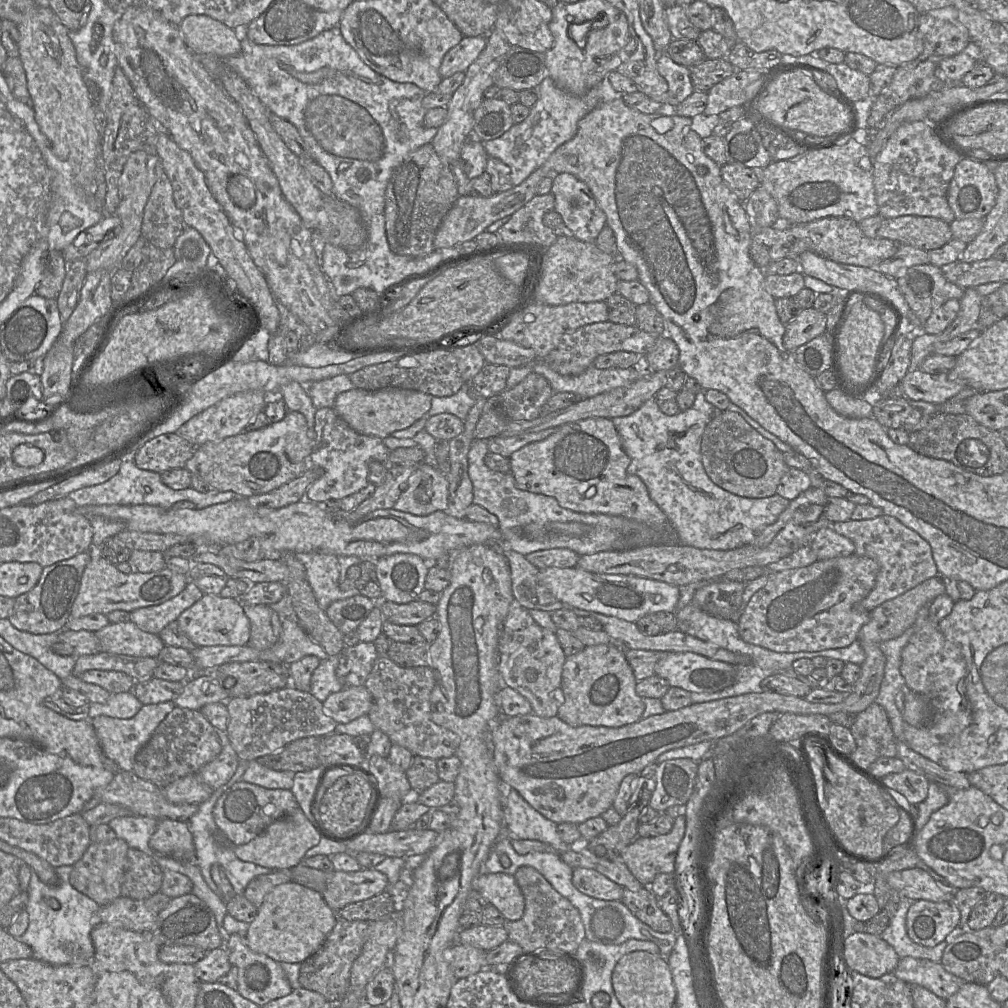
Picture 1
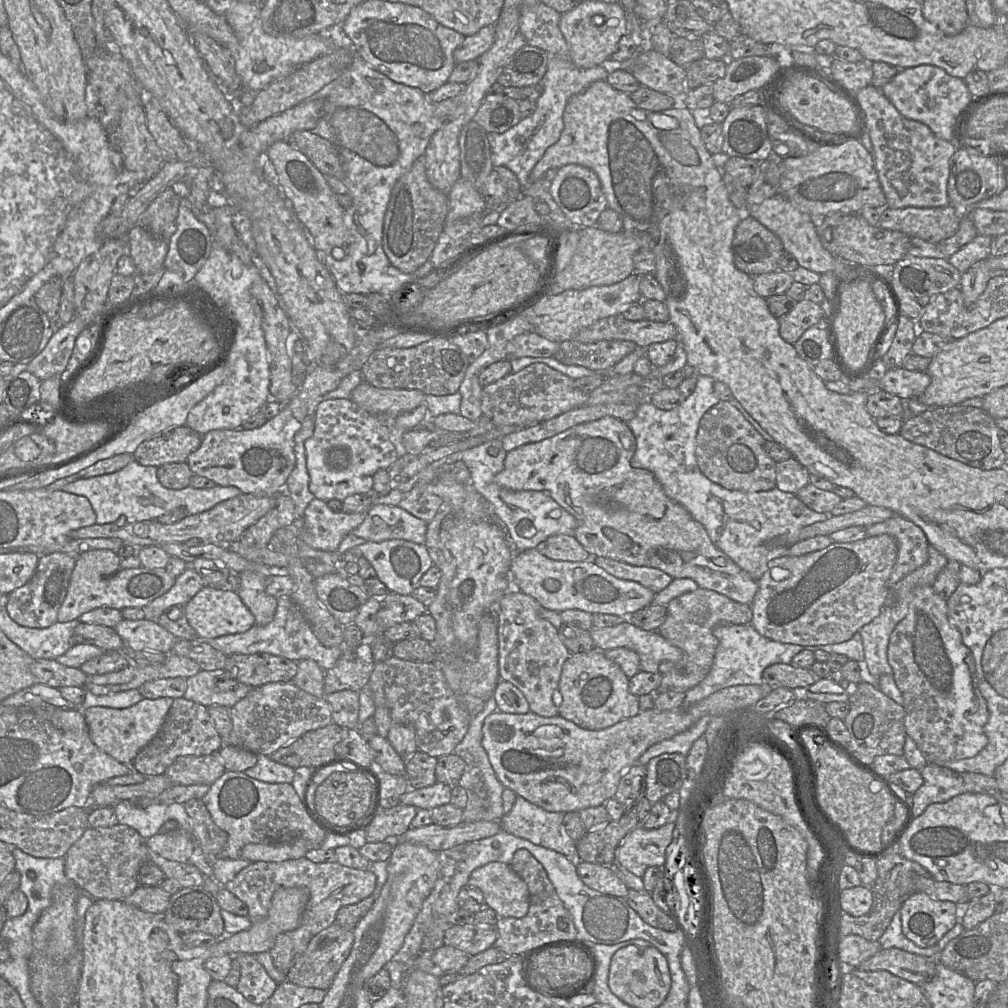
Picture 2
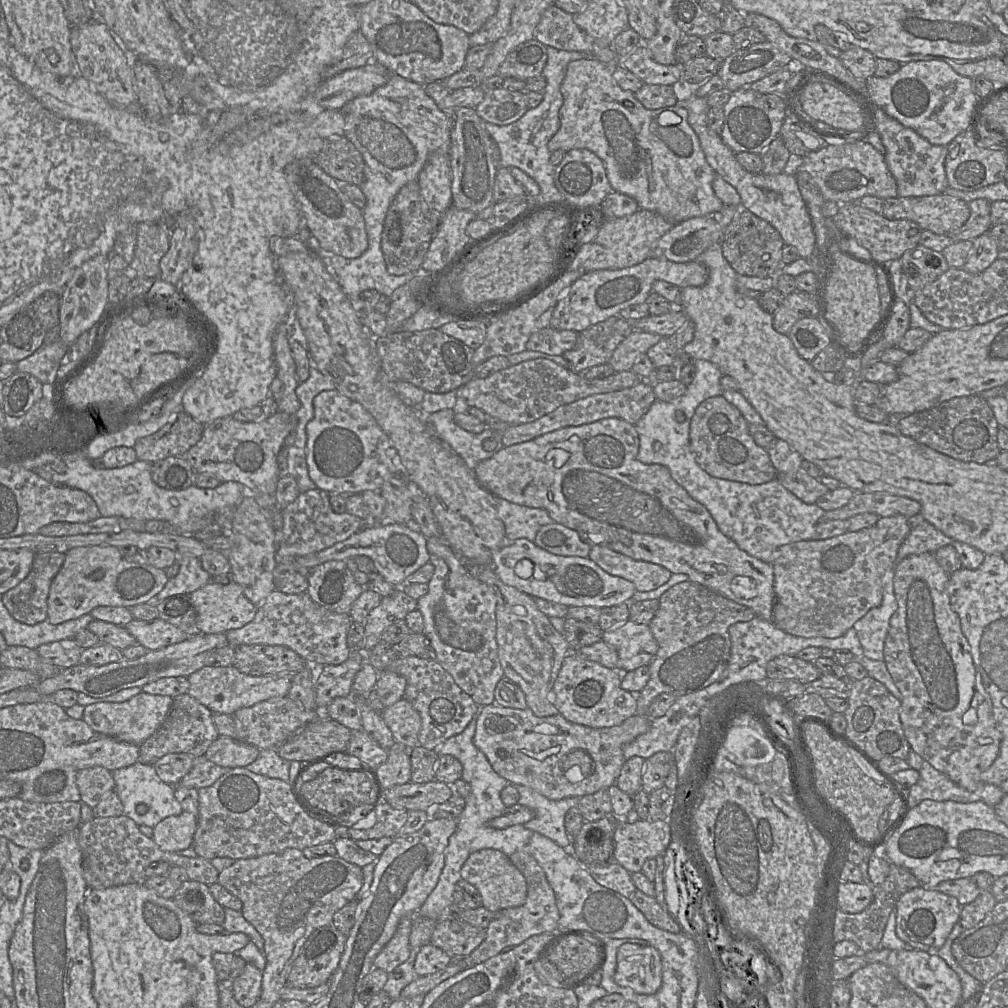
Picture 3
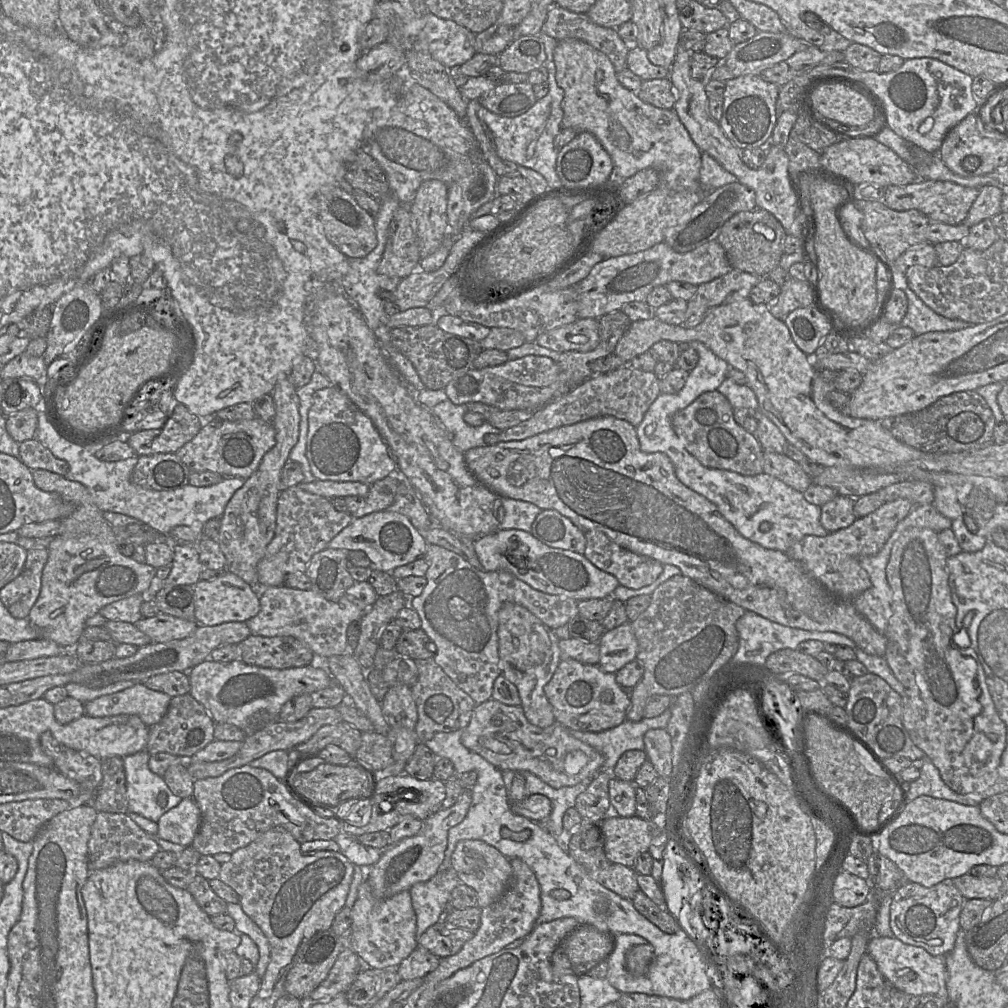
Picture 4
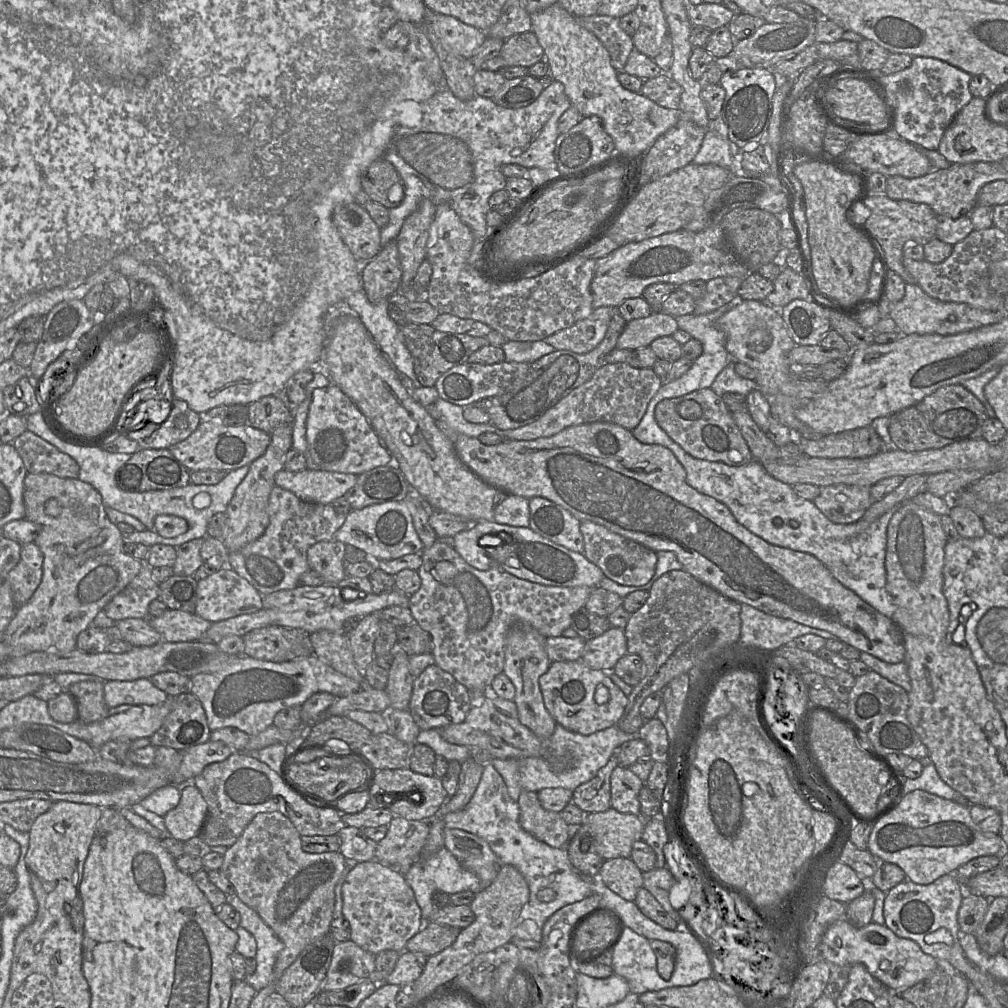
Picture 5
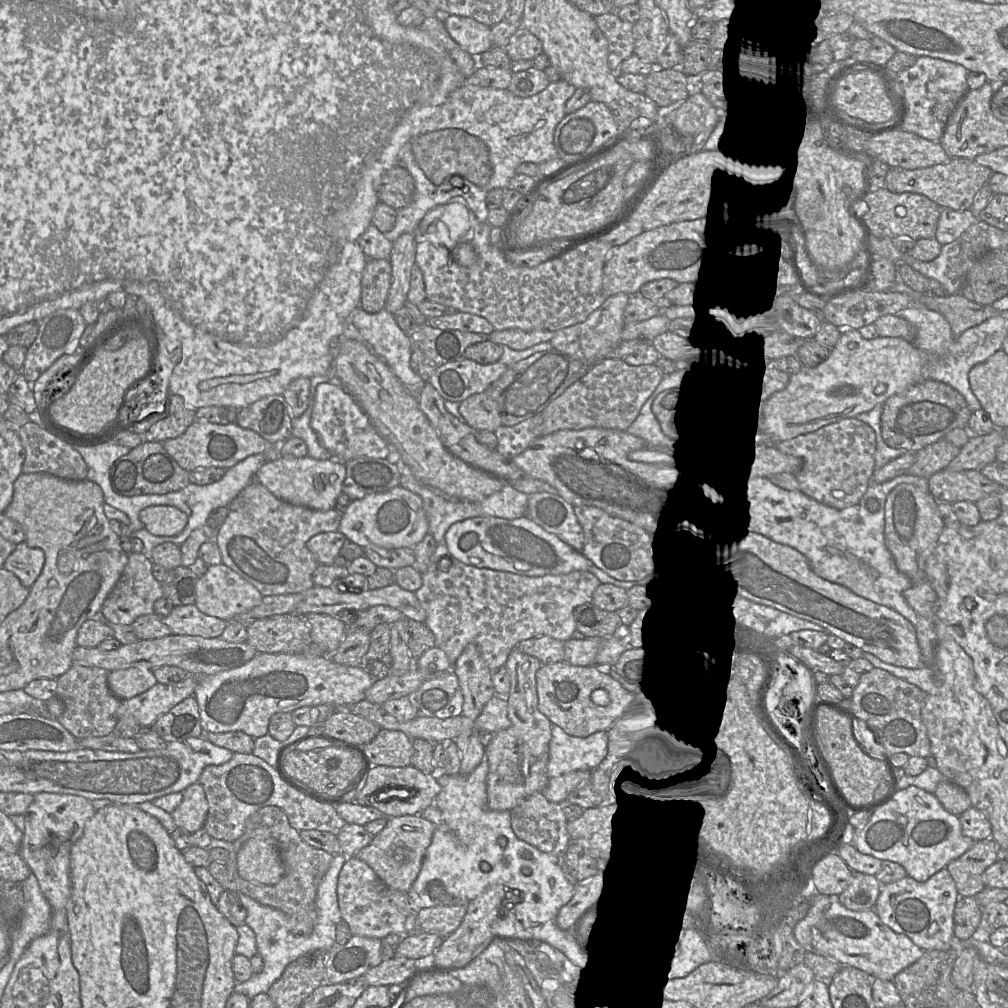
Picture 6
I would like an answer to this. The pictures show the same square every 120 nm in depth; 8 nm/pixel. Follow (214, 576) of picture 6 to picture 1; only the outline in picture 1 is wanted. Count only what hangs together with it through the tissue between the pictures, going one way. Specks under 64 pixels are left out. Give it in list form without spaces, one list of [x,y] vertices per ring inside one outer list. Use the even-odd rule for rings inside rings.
[[[203,594],[196,603],[180,614],[177,622],[196,647],[244,646],[248,644],[250,638],[250,622],[239,599]]]

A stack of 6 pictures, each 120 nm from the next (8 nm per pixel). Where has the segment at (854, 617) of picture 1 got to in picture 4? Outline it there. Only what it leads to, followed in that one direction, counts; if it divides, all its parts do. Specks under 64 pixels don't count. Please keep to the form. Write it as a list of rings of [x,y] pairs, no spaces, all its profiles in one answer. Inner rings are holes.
[[[905,498],[883,503],[872,513],[857,518],[852,525],[826,536],[805,536],[787,553],[793,560],[818,580],[837,599],[853,602],[854,599],[871,586],[868,572],[861,566],[863,557],[876,555],[885,545],[900,521],[910,513],[914,504]]]

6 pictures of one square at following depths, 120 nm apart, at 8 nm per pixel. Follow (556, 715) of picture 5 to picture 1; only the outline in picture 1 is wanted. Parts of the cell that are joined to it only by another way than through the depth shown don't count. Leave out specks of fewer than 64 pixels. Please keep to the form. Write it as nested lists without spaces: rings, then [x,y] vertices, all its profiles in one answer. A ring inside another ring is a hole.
[[[599,644],[566,658],[560,686],[564,702],[557,713],[562,721],[572,726],[622,727],[643,719],[645,703],[636,692],[637,680],[624,652],[613,644]]]

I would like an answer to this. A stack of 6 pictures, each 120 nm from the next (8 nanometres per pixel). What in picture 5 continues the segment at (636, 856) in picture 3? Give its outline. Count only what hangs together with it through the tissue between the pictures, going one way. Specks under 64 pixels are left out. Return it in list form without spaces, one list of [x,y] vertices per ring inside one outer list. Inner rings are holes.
[[[610,807],[604,812],[586,814],[584,824],[595,838],[596,852],[602,859],[609,860],[630,858],[633,843],[642,839],[646,820]]]

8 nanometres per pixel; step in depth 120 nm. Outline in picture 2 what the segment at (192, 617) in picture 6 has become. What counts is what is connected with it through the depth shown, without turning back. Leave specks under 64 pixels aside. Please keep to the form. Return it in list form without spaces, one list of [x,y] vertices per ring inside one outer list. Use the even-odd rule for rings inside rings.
[[[122,620],[116,627],[116,633],[129,652],[150,650],[169,654],[177,638],[153,620]]]

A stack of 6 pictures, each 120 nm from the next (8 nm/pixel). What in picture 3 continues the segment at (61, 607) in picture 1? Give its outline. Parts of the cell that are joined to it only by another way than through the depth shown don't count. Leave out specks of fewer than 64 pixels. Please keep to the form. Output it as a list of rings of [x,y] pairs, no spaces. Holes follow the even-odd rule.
[[[35,553],[28,575],[1,595],[4,605],[16,620],[32,625],[47,619],[50,585],[64,560],[65,553]]]

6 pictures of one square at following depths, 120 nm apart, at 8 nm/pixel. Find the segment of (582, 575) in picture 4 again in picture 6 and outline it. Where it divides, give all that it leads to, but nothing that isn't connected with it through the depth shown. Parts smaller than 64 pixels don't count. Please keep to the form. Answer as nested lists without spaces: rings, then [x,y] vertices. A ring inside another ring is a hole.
[[[479,516],[456,522],[447,530],[445,544],[449,552],[464,564],[524,576],[562,575],[572,571],[588,571],[593,565],[582,552],[574,550],[528,516],[516,519]]]

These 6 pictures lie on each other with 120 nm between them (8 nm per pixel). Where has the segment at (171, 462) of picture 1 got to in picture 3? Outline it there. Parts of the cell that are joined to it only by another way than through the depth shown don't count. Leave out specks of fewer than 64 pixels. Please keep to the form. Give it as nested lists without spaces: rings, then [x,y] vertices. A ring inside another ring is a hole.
[[[183,411],[157,432],[138,439],[133,449],[137,459],[148,462],[183,456],[201,439],[203,430],[204,424]]]

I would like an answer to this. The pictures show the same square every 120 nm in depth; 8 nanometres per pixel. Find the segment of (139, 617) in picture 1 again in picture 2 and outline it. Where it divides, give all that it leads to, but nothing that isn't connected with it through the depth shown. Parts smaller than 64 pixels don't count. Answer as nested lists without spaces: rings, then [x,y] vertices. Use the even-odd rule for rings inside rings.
[[[187,566],[175,578],[173,586],[166,593],[142,608],[145,619],[157,621],[159,616],[168,608],[188,603],[204,586],[204,581],[200,575],[191,566]]]

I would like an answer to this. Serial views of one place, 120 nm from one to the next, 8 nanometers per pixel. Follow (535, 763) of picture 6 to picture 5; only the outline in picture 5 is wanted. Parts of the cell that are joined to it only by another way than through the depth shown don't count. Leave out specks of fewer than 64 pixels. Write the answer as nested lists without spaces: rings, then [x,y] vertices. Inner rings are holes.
[[[514,623],[509,628],[505,640],[503,668],[503,673],[515,687],[513,701],[517,706],[520,722],[542,740],[548,740],[551,737],[557,724],[544,705],[539,684],[539,678],[551,664],[545,644],[546,637],[536,629],[524,623]]]

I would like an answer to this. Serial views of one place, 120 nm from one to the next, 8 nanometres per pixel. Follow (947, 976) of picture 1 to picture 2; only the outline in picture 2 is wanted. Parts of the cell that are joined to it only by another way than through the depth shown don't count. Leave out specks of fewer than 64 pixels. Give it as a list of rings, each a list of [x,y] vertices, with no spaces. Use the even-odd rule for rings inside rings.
[[[899,948],[881,949],[863,961],[858,969],[885,970],[916,985],[929,982],[936,974],[937,960],[907,952]]]

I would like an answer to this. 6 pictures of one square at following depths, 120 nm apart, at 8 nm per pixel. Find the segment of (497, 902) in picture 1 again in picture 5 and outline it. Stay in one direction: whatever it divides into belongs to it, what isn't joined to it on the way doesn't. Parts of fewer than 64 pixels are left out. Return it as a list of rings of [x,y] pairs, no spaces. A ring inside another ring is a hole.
[[[444,828],[444,845],[466,870],[475,874],[482,889],[496,878],[501,863],[489,844],[482,838],[461,829]]]

